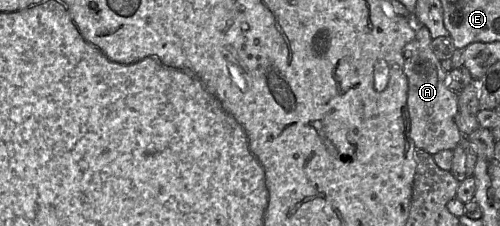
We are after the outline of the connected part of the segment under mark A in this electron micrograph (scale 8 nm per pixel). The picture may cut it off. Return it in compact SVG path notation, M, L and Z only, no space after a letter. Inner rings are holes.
M416 25L416 35L404 47L404 74L407 78L407 108L410 136L415 149L422 149L432 156L443 150L453 150L463 138L455 117L459 112L458 94L449 87L446 72L431 47L431 35L427 27Z

